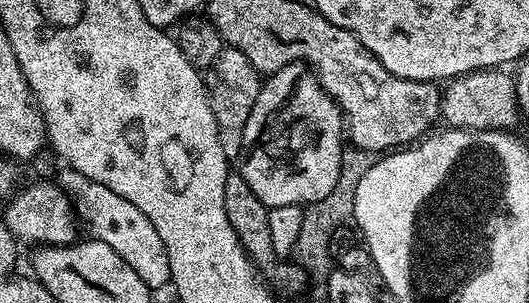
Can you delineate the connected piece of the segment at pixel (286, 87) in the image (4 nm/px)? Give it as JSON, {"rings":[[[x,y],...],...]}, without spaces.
{"rings":[[[290,62],[287,66],[281,66],[275,74],[269,75],[262,83],[262,91],[256,96],[256,104],[252,104],[252,116],[248,116],[248,124],[244,124],[244,144],[242,145],[242,156],[240,159],[240,173],[244,180],[248,180],[248,188],[256,192],[256,196],[267,208],[296,205],[306,208],[311,202],[316,202],[328,196],[336,188],[337,178],[340,176],[342,164],[342,151],[344,149],[344,119],[342,117],[342,107],[323,90],[317,77],[307,70],[301,62]]]}

